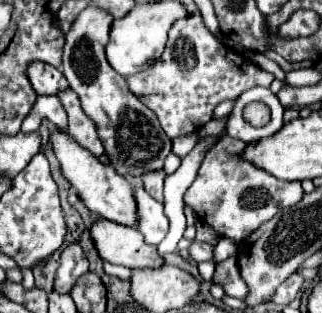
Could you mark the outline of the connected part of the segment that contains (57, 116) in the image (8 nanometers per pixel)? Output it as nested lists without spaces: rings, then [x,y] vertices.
[[[39,96],[33,110],[29,112],[29,116],[23,120],[21,130],[23,132],[33,132],[39,128],[39,122],[43,118],[49,118],[49,122],[55,128],[65,128],[65,108],[61,108],[61,102],[57,100],[57,96]]]

